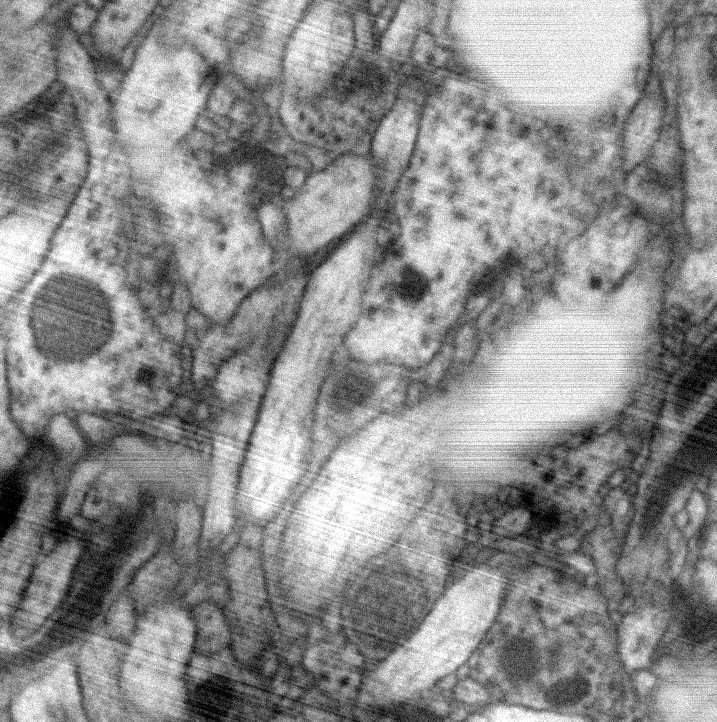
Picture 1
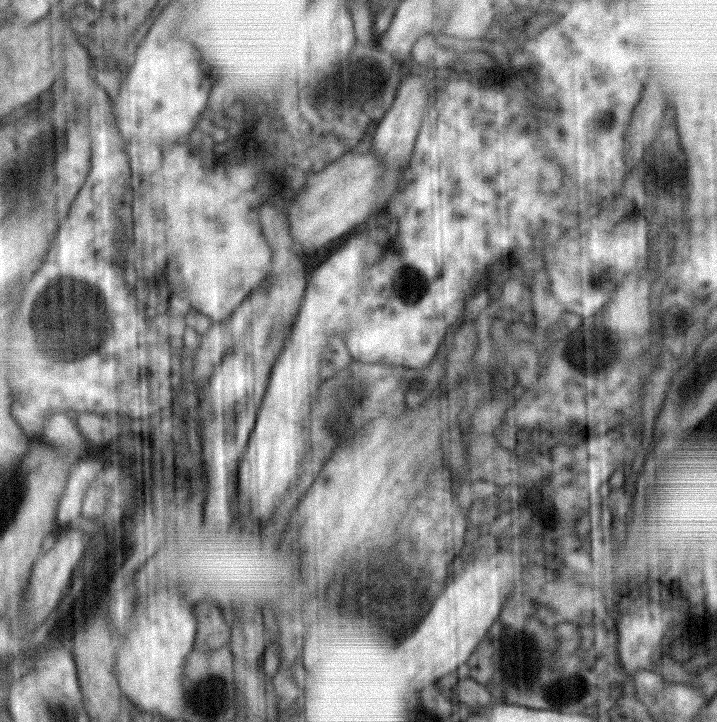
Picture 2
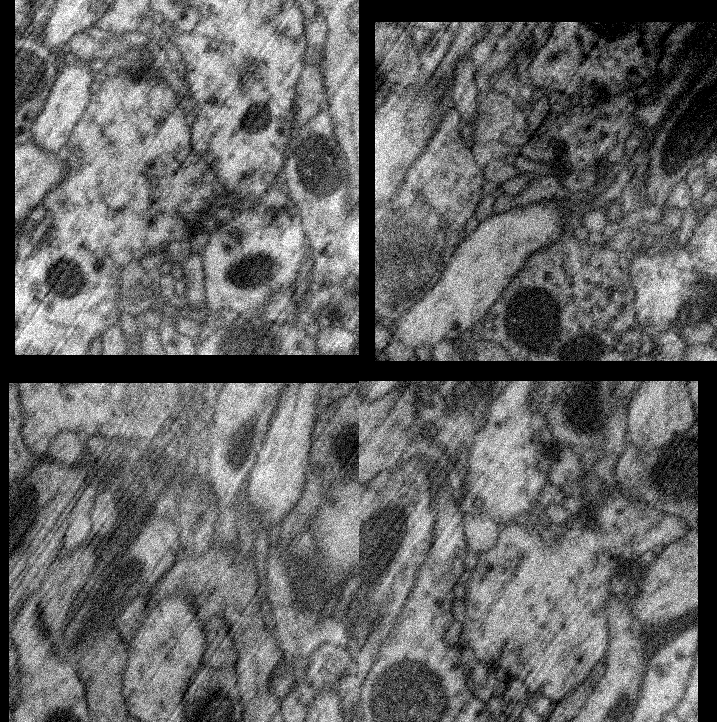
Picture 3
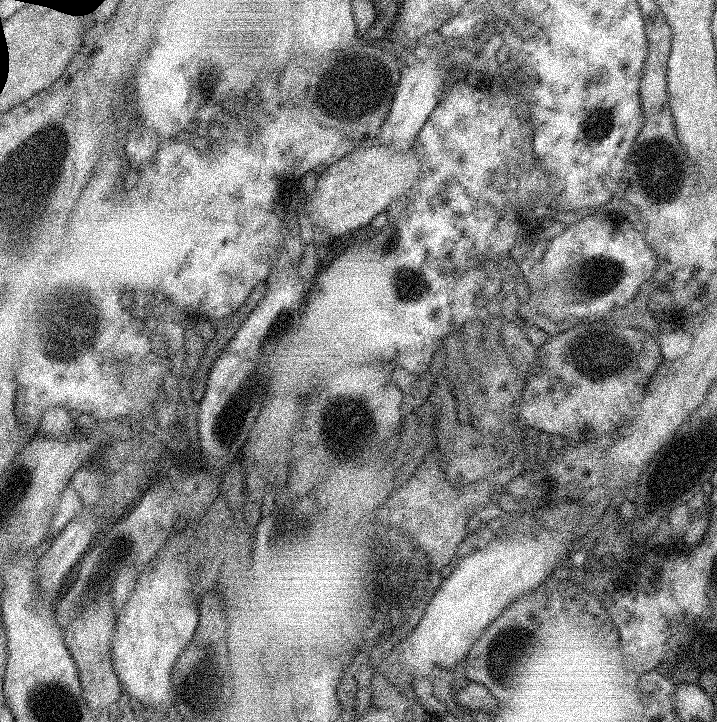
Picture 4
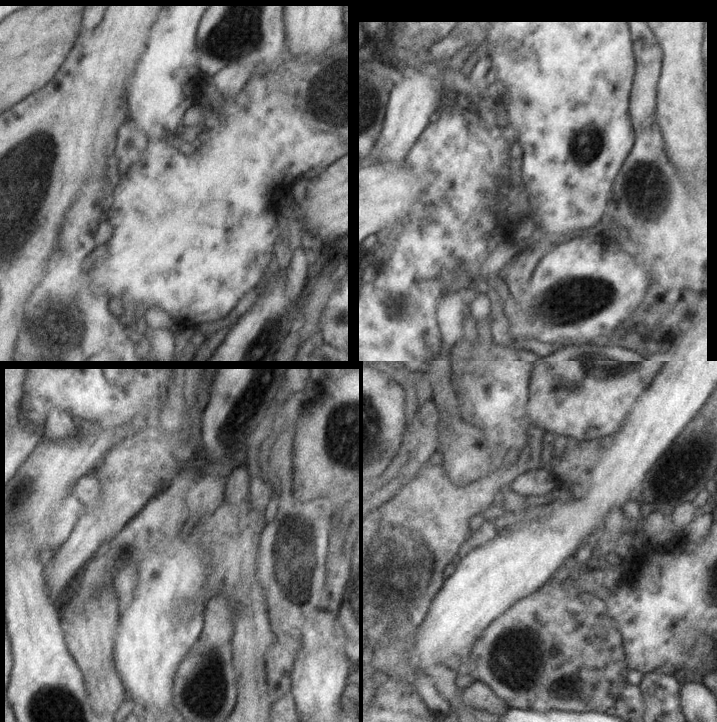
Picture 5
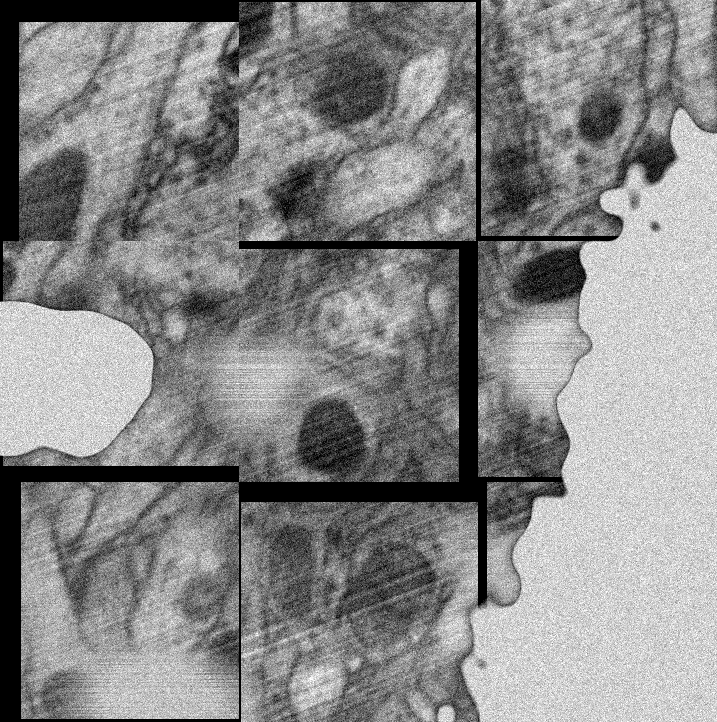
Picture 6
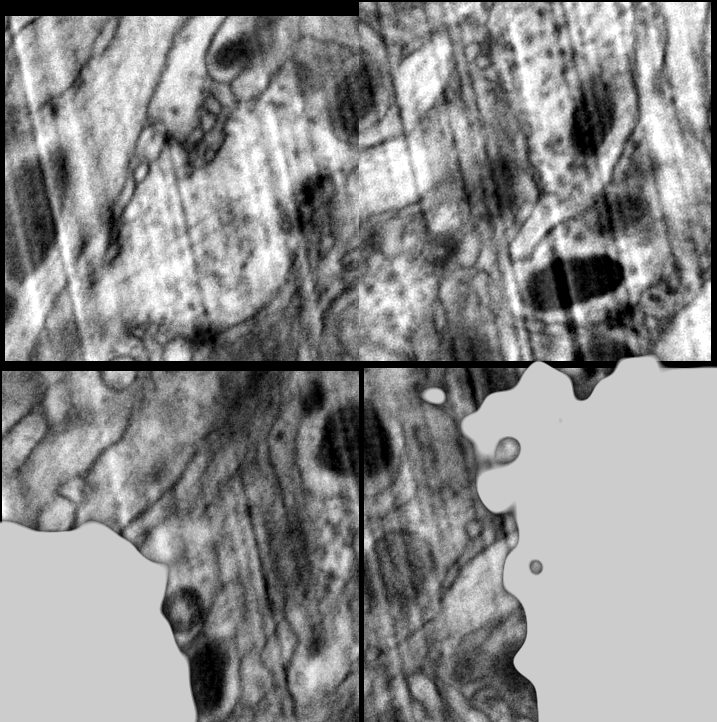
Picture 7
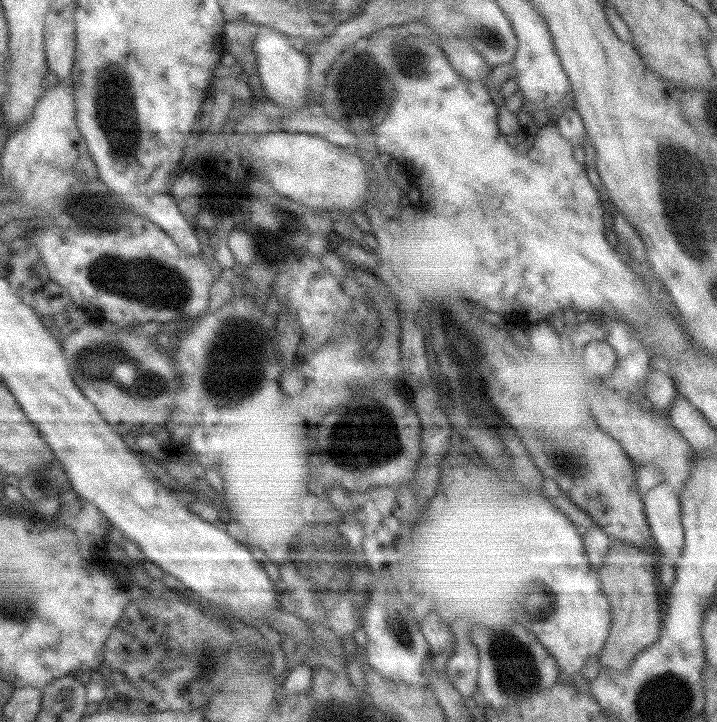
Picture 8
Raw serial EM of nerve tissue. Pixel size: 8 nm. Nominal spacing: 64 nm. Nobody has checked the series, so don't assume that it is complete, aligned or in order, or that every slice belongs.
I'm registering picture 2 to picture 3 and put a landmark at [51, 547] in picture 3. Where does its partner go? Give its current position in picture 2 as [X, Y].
[43, 526]

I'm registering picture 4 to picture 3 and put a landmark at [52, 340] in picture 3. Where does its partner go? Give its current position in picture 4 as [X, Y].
[396, 346]

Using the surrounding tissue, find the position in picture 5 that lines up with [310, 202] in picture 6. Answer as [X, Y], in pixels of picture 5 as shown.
[302, 205]

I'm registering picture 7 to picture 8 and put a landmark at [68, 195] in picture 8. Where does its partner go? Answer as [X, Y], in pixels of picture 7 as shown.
[642, 197]

